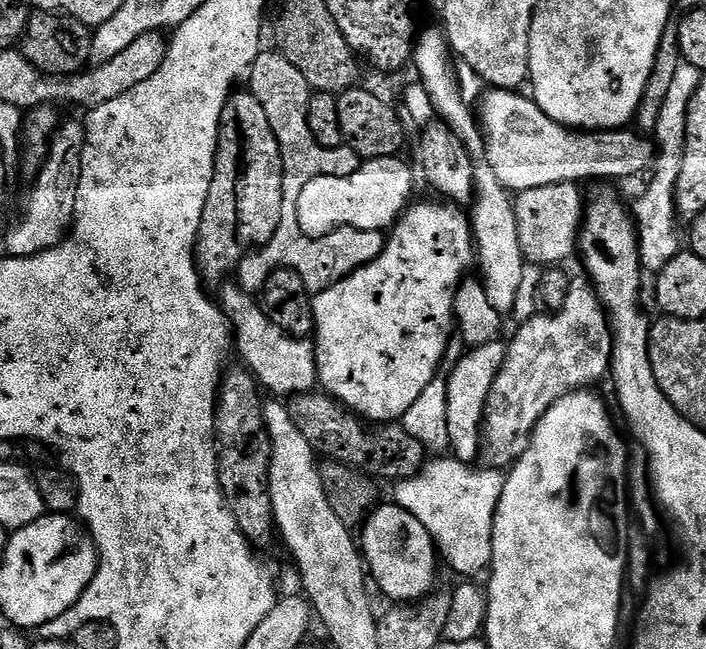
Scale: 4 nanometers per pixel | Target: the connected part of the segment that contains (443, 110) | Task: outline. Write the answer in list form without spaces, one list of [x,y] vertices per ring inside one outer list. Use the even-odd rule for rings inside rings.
[[[439,27],[428,28],[416,37],[416,47],[412,49],[411,63],[416,64],[419,83],[423,84],[426,94],[432,103],[433,113],[442,121],[444,127],[451,130],[466,146],[473,164],[476,165],[475,200],[470,208],[470,223],[472,235],[476,242],[478,257],[478,272],[486,290],[486,298],[490,298],[490,306],[501,314],[516,304],[520,291],[524,288],[524,268],[526,261],[520,245],[520,227],[516,221],[516,210],[513,197],[502,182],[498,182],[498,174],[490,166],[488,149],[484,142],[482,125],[477,113],[470,109],[469,101],[460,93],[460,77],[457,65],[454,63],[454,53],[448,46],[448,37]],[[441,116],[441,117],[440,117]],[[484,275],[484,276],[483,276]]]

